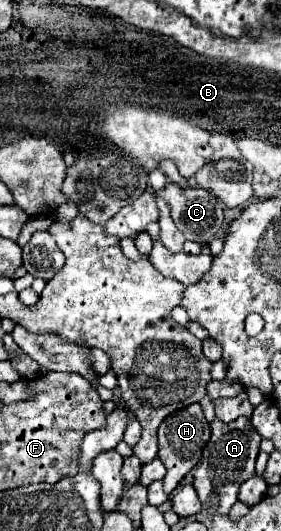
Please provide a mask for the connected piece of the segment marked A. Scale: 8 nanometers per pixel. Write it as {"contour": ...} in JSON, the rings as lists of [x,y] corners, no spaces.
{"contour":[[[240,417],[232,423],[224,423],[220,419],[214,419],[210,423],[212,437],[206,443],[202,451],[202,459],[194,473],[194,489],[202,501],[202,507],[208,513],[222,513],[226,515],[230,507],[238,501],[238,489],[242,481],[254,475],[254,463],[260,451],[260,433],[252,427],[250,419]]]}

